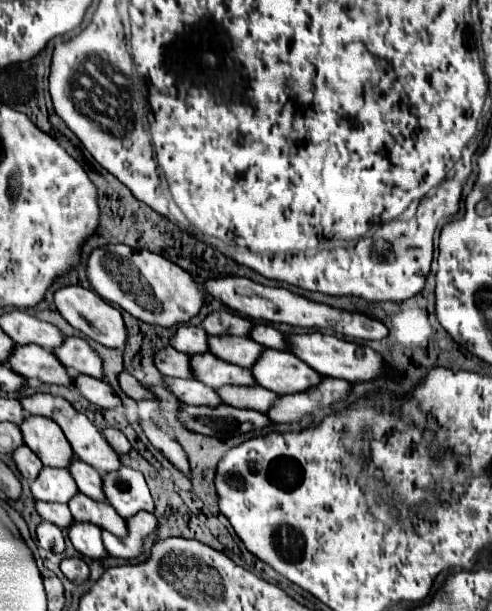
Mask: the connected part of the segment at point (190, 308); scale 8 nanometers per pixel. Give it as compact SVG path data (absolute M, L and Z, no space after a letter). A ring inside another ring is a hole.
M106 245L94 249L88 259L88 279L102 299L150 325L174 327L178 323L188 323L200 313L206 299L188 271L158 253L132 249L128 245Z

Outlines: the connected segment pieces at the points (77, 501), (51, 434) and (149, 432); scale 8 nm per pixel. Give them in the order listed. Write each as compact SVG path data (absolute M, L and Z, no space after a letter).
M80 493L68 503L68 507L70 507L76 521L94 523L100 529L110 531L116 537L126 537L128 535L126 521L116 513L116 509L112 509L110 503L96 503L90 497Z
M30 415L20 429L24 433L24 443L40 457L46 467L68 469L72 465L72 447L52 419Z
M142 419L140 421L146 437L150 439L150 443L160 449L160 453L176 467L180 469L184 475L190 475L190 463L188 463L188 455L186 451L180 447L180 443L176 443L176 439L172 439L170 435L166 435L164 431L160 431L150 419Z

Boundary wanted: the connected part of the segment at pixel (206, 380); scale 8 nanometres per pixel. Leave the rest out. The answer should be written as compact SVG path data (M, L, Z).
M214 353L194 355L192 363L196 365L196 379L212 389L220 389L224 385L256 385L250 369L232 365Z

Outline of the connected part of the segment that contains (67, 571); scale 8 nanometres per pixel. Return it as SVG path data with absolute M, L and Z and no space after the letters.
M80 557L64 559L62 565L60 565L60 569L62 569L64 577L66 577L68 581L76 583L76 585L84 583L84 581L90 577L90 569L88 569L88 565L84 563L84 559L80 559Z

